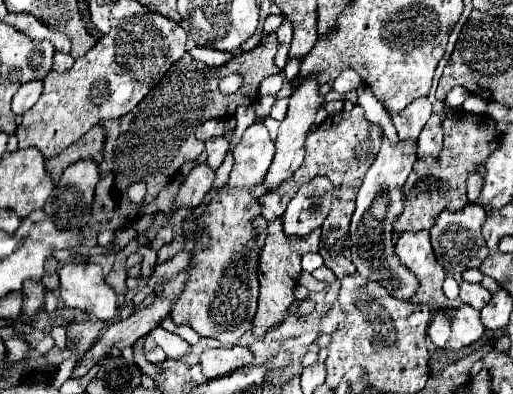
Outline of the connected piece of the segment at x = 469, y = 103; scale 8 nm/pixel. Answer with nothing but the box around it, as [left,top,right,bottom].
[462,94,488,114]

